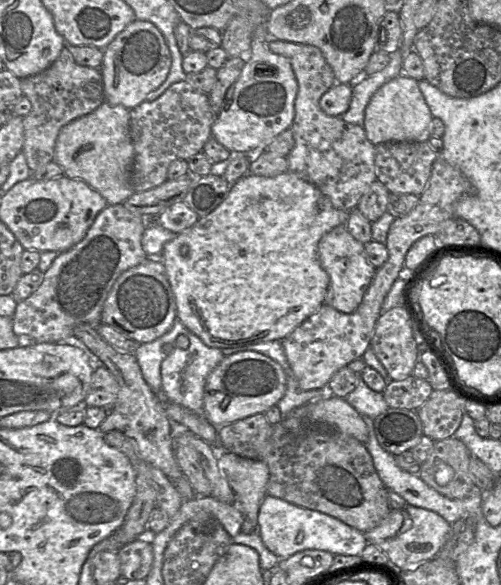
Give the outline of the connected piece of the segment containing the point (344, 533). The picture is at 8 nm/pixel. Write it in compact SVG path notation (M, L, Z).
M267 494L258 515L258 533L266 547L280 559L307 550L325 550L333 555L361 556L368 544L364 533L326 513L301 507Z

